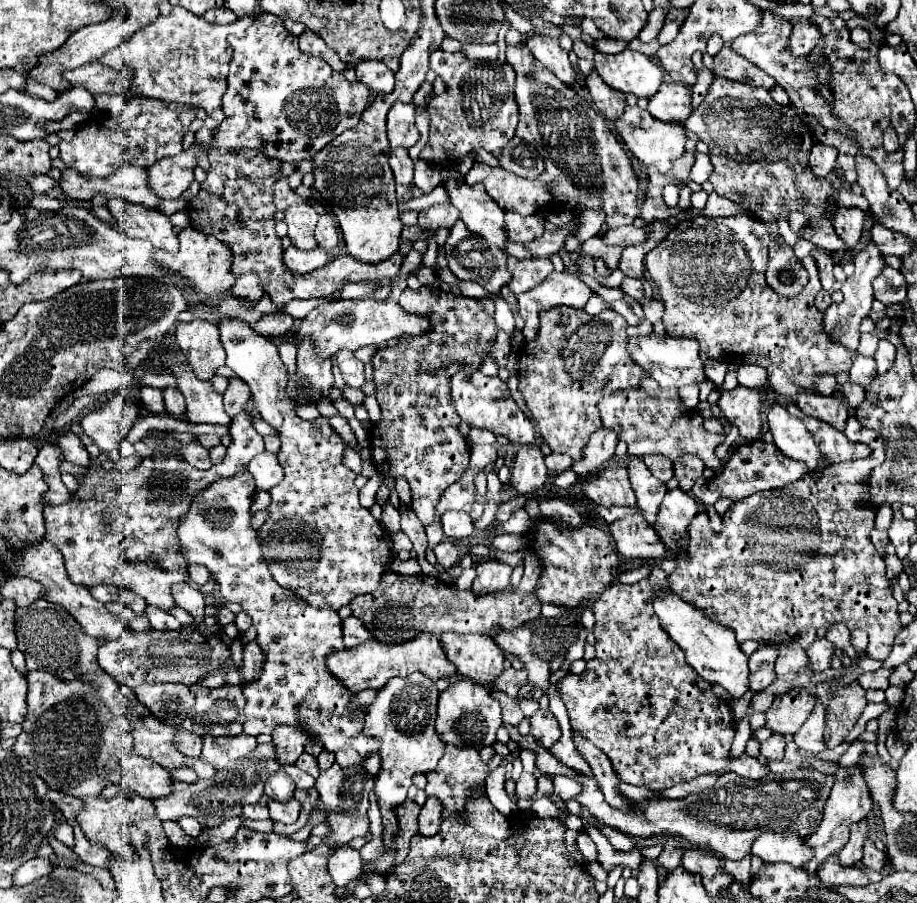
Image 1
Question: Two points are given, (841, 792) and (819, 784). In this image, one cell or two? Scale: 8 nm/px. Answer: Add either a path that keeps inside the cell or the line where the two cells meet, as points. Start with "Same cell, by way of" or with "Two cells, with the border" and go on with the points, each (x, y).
Two cells, with the border (806, 839), (817, 831), (821, 823), (823, 808), (831, 793), (834, 779)

